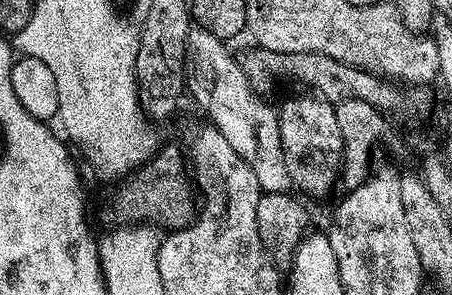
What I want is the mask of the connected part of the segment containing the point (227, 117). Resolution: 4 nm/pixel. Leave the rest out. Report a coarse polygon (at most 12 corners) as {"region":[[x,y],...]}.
{"region":[[192,25],[185,90],[257,176],[292,189],[278,113],[228,43]]}

